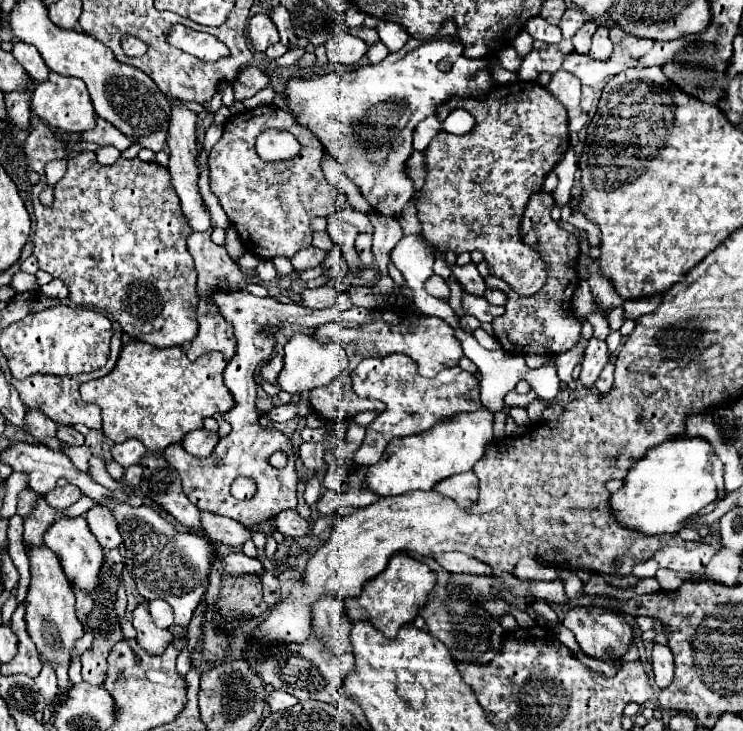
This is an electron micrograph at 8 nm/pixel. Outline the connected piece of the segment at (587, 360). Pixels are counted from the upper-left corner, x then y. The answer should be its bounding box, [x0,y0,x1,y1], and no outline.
[580,339,608,387]

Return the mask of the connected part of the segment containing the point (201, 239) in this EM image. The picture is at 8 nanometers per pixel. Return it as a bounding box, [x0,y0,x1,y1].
[188,227,268,297]

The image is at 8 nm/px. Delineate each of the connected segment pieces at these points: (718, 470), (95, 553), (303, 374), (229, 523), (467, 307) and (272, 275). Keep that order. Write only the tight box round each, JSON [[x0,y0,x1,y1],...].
[[610,437,726,535],[44,517,104,593],[276,331,348,395],[200,511,250,549],[462,293,504,321],[256,259,278,281]]

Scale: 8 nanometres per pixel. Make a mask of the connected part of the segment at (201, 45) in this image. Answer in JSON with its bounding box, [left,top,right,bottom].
[170,25,228,61]

